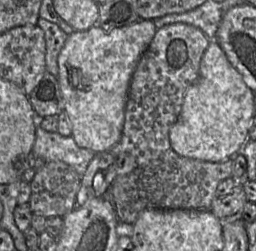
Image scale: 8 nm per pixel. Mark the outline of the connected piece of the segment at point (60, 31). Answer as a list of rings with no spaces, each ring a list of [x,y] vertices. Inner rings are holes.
[[[41,17],[38,19],[37,26],[43,30],[46,41],[46,71],[57,77],[58,55],[68,35],[75,30],[65,21],[60,21],[57,25]]]

